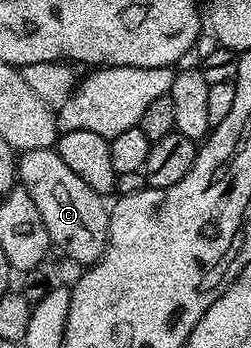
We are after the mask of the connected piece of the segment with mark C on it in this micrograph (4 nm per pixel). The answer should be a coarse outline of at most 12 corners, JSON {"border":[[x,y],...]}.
{"border":[[21,152],[18,181],[52,245],[80,267],[108,245],[109,206],[56,153]]}

